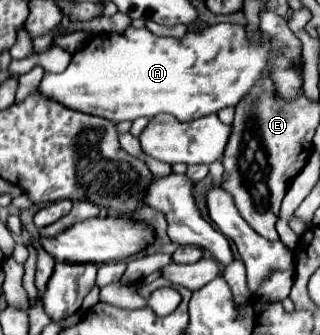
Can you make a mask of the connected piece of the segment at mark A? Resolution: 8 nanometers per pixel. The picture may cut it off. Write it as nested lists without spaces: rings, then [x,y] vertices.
[[[215,24],[201,32],[187,32],[183,40],[175,38],[161,38],[151,34],[147,28],[133,28],[129,26],[123,34],[111,32],[107,34],[95,34],[91,40],[83,44],[81,50],[77,50],[71,58],[71,64],[61,74],[45,72],[43,80],[39,82],[37,92],[53,102],[63,104],[65,108],[93,114],[107,118],[111,122],[123,122],[123,120],[135,120],[139,116],[153,118],[161,112],[167,112],[175,116],[181,122],[189,122],[201,116],[207,116],[211,112],[219,112],[225,106],[235,106],[247,90],[255,84],[255,80],[263,74],[265,64],[271,62],[271,78],[275,82],[277,94],[281,98],[295,98],[299,88],[303,86],[303,78],[297,70],[289,68],[289,62],[269,52],[269,44],[259,36],[253,44],[245,38],[245,26],[243,24]]]

